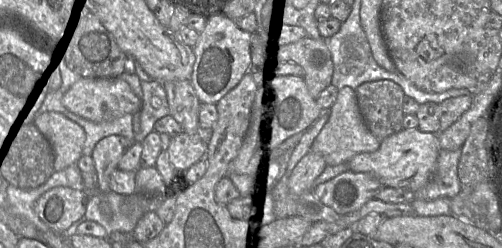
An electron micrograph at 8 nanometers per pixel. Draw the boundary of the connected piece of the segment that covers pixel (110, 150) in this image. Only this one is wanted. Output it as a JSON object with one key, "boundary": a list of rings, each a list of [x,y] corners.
{"boundary":[[[111,135],[101,139],[94,147],[91,158],[98,177],[97,191],[110,192],[109,179],[113,171],[118,169],[118,164],[125,151],[133,142],[128,139]]]}

